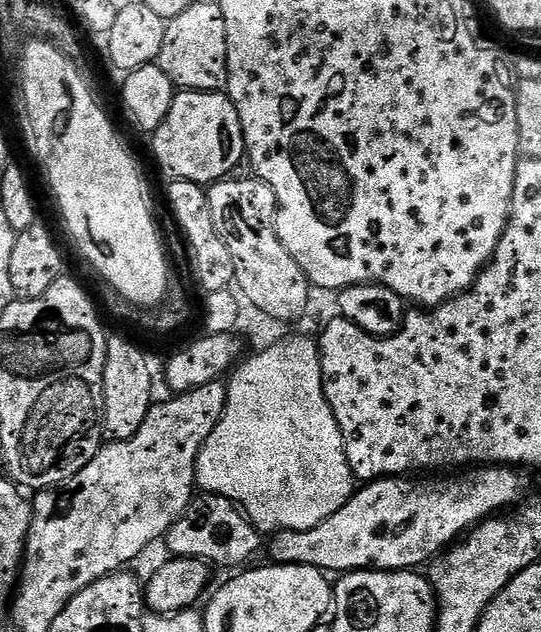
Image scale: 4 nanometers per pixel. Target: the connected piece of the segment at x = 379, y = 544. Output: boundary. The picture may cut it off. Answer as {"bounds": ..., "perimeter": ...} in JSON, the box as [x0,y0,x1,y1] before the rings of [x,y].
{"bounds":[267,467,525,575],"perimeter":[[[477,467],[469,473],[466,477],[457,477],[454,481],[421,481],[416,485],[413,479],[405,475],[398,475],[396,477],[383,477],[379,481],[371,481],[362,484],[360,488],[354,492],[353,497],[347,504],[335,511],[335,515],[331,515],[323,523],[319,523],[314,529],[290,529],[288,531],[281,531],[276,534],[277,537],[273,542],[268,542],[267,553],[269,553],[274,562],[278,565],[310,565],[322,571],[330,571],[334,569],[337,575],[344,575],[350,571],[360,571],[362,569],[375,569],[378,571],[413,571],[426,561],[432,562],[446,547],[452,546],[462,535],[468,534],[470,530],[481,524],[482,521],[489,520],[490,517],[500,514],[502,511],[508,510],[510,507],[516,506],[522,500],[525,485],[521,482],[521,477],[516,468],[513,467]]]}

